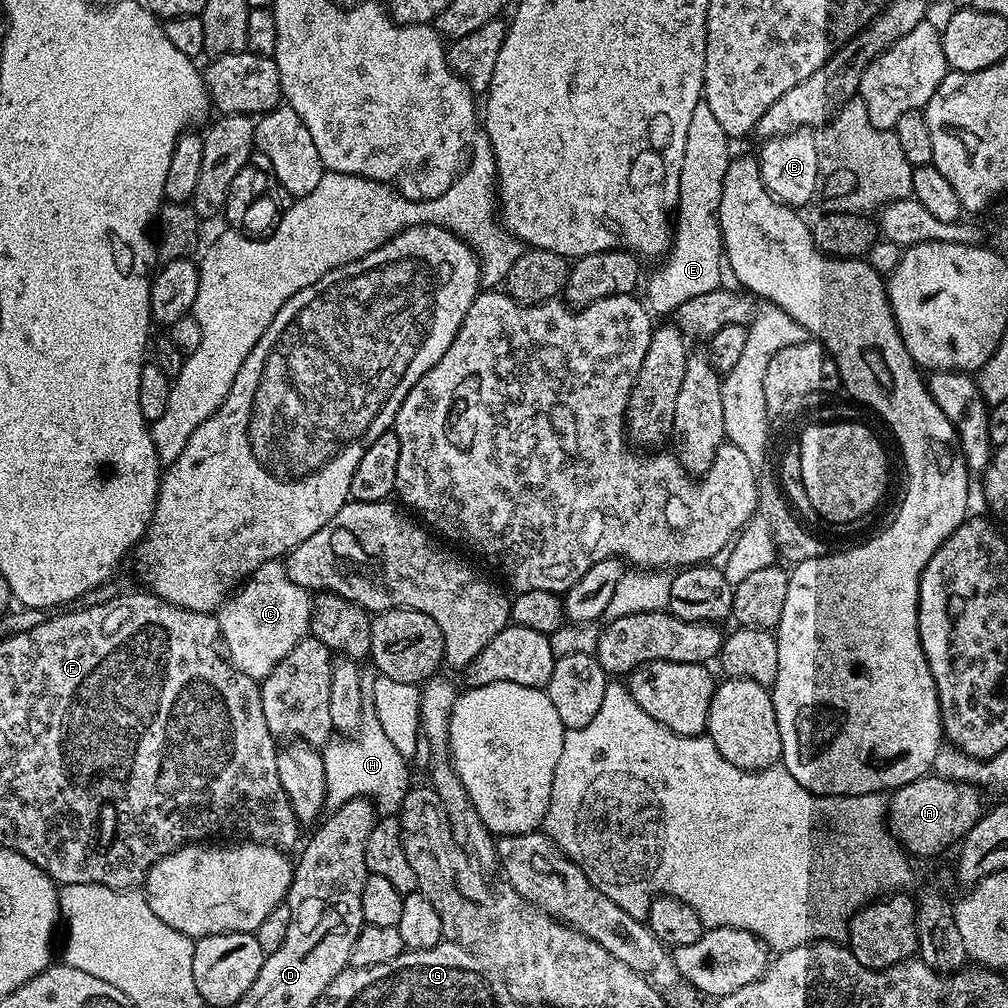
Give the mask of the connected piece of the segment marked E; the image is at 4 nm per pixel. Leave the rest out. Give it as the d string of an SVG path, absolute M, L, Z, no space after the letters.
M703 98L696 102L686 134L686 150L683 152L682 170L679 172L679 194L674 209L673 242L666 258L668 264L658 267L646 282L644 298L647 307L657 315L659 313L668 313L669 315L683 302L688 302L692 298L709 293L710 290L719 287L718 266L723 253L719 212L724 176L732 157L730 144L732 144L731 139L722 130L722 126L718 124L714 114L711 113L709 104Z

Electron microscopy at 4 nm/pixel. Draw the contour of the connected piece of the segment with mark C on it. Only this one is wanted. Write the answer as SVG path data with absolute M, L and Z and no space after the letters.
M269 562L258 566L258 570L254 570L254 574L249 576L218 609L222 648L232 667L245 672L257 682L263 681L264 677L274 670L274 666L278 666L278 662L282 662L282 658L286 658L286 654L294 650L296 643L309 635L312 602L313 597L309 589L290 582L283 563Z

